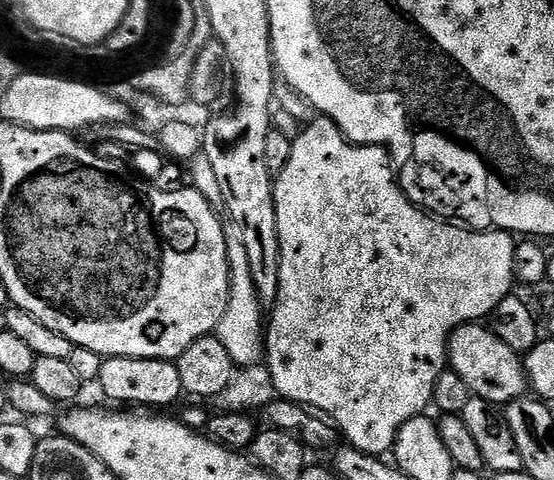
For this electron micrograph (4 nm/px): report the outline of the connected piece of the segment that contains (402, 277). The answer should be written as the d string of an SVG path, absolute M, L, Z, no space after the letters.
M317 118L312 124L306 125L302 129L299 137L291 142L291 153L289 154L289 162L285 165L285 170L281 170L274 177L275 185L275 213L277 214L277 230L279 231L279 257L281 258L281 278L279 279L279 289L277 290L277 298L273 307L269 312L269 323L265 328L265 365L272 374L273 386L276 393L282 399L290 400L292 404L302 404L316 413L322 414L324 417L330 418L337 425L338 431L341 433L348 445L357 450L361 450L370 456L382 457L384 454L390 453L395 446L395 439L401 430L401 426L405 426L405 422L409 422L414 416L426 413L429 405L435 399L435 387L437 386L437 378L448 367L447 343L451 341L451 333L456 332L463 324L474 324L483 322L490 317L494 308L496 308L506 296L512 295L513 289L516 287L515 279L515 246L516 237L509 232L501 232L498 230L472 230L466 226L460 226L455 222L448 222L422 208L418 204L411 203L411 199L403 192L403 187L399 184L397 169L392 161L390 152L386 148L379 147L378 144L353 144L346 140L341 131L332 120L326 118Z

